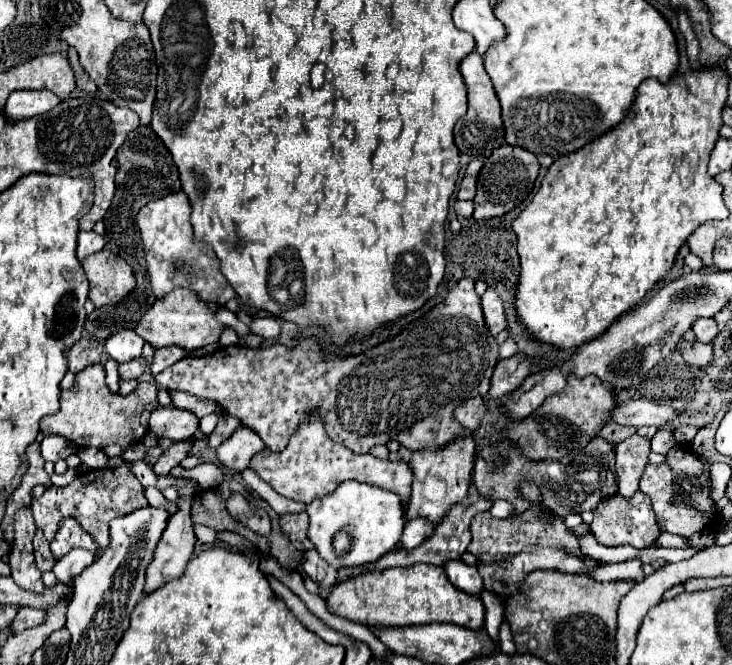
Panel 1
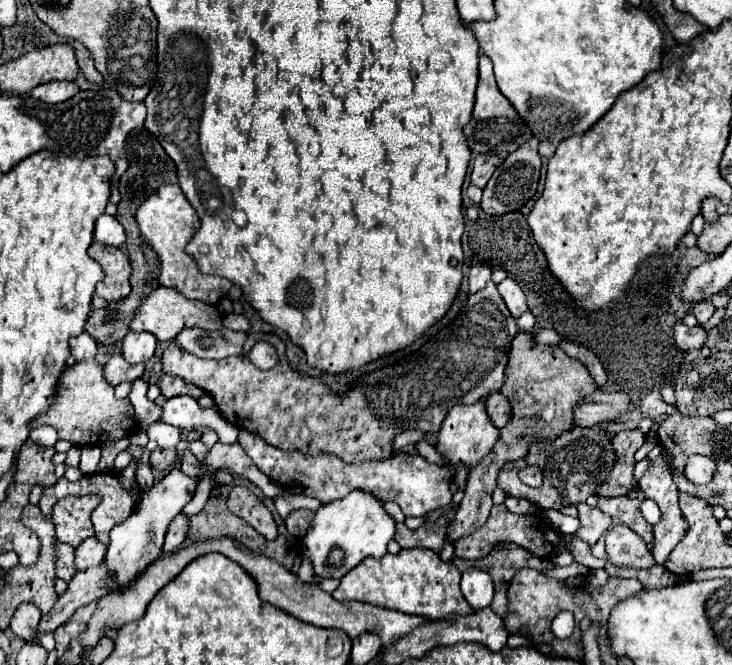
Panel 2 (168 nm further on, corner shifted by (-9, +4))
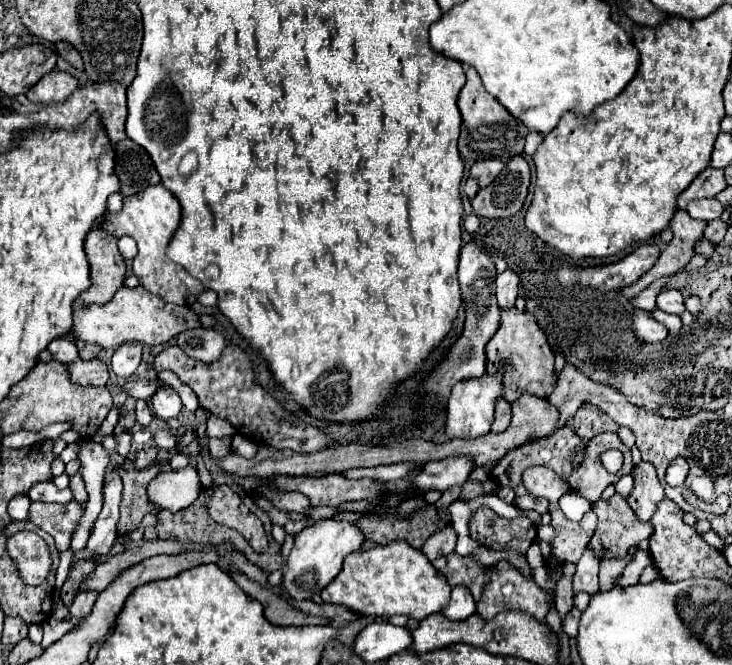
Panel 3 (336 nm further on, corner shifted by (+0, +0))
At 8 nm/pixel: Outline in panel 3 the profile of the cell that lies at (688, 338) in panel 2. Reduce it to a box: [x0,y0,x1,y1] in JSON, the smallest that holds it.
[631,310,669,342]

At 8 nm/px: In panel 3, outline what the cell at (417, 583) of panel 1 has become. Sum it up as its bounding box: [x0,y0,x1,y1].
[321,542,451,620]

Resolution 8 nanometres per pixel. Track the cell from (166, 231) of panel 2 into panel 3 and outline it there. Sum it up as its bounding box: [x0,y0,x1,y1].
[101,186,205,306]

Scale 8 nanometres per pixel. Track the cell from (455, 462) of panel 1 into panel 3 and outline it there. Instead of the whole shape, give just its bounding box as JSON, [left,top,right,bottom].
[445,374,501,440]

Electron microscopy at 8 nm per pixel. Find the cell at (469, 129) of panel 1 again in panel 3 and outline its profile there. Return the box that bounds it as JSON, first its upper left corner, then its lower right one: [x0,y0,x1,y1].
[459,66,529,160]

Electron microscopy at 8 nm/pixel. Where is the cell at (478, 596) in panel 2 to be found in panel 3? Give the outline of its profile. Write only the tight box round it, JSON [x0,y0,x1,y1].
[443,584,475,620]

